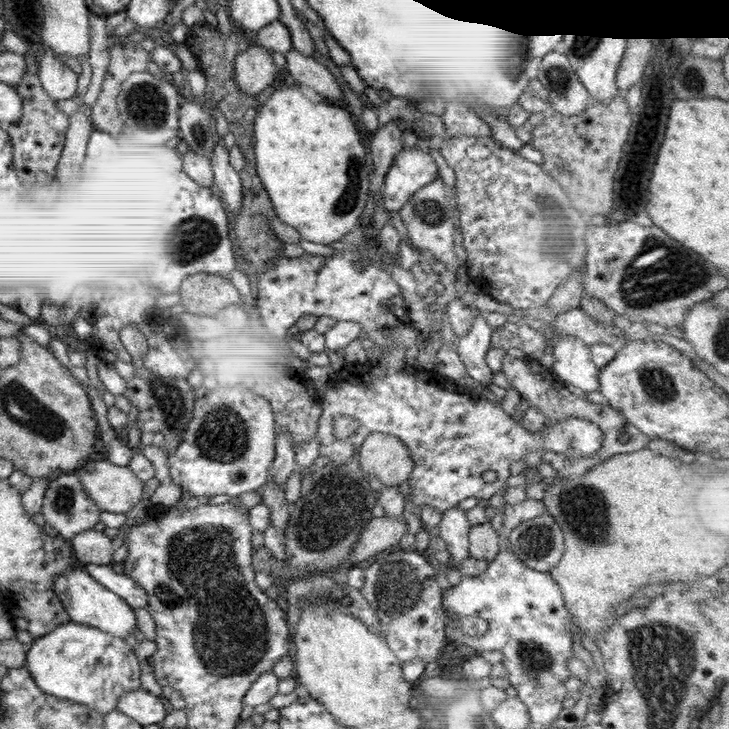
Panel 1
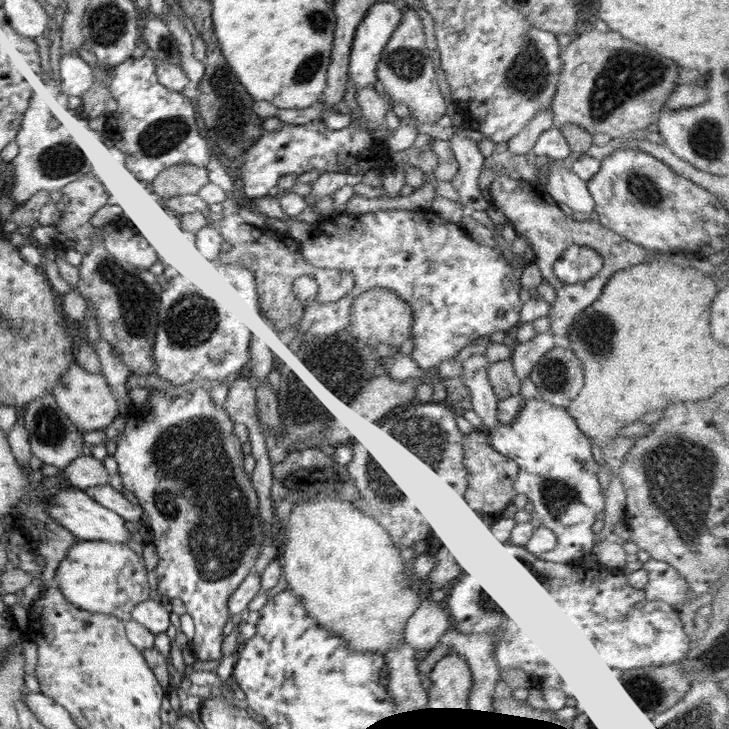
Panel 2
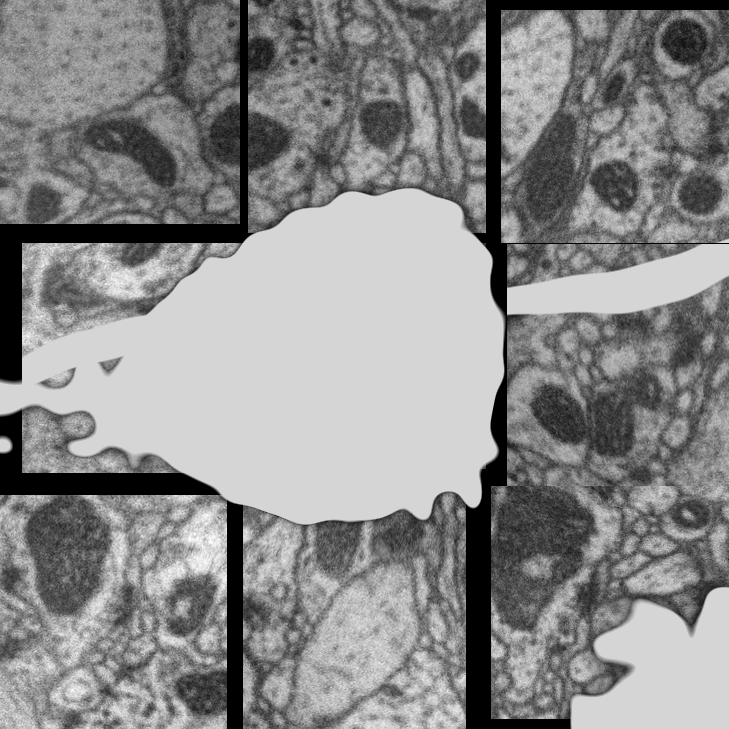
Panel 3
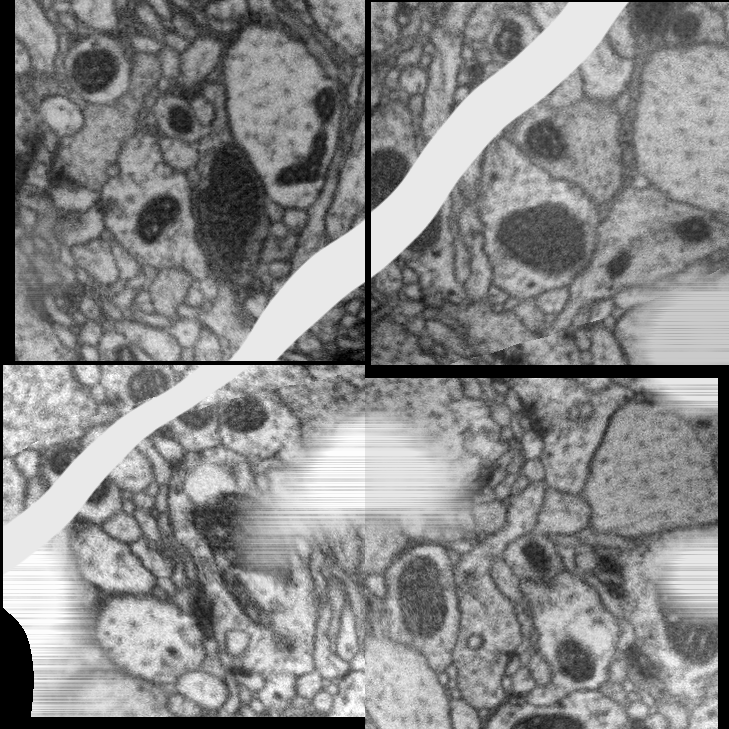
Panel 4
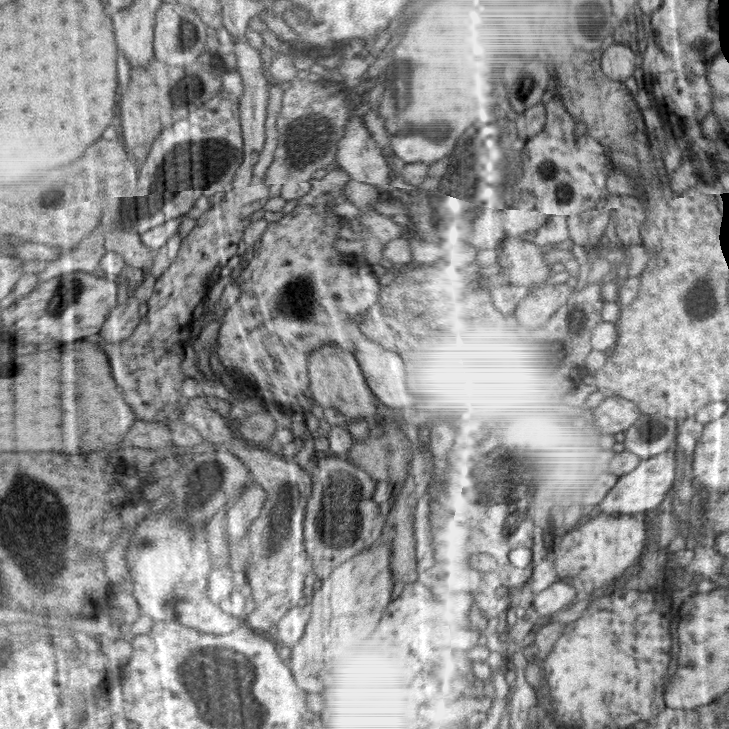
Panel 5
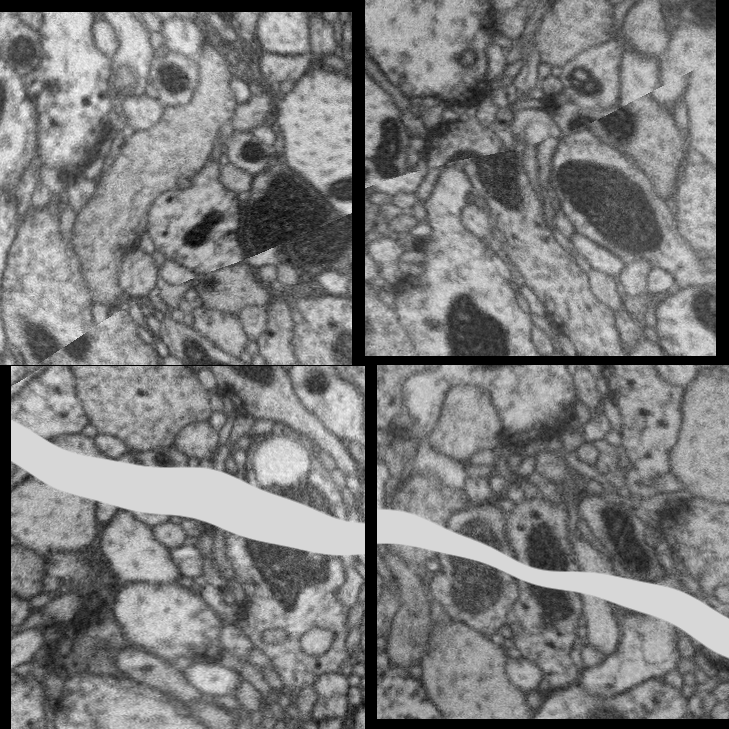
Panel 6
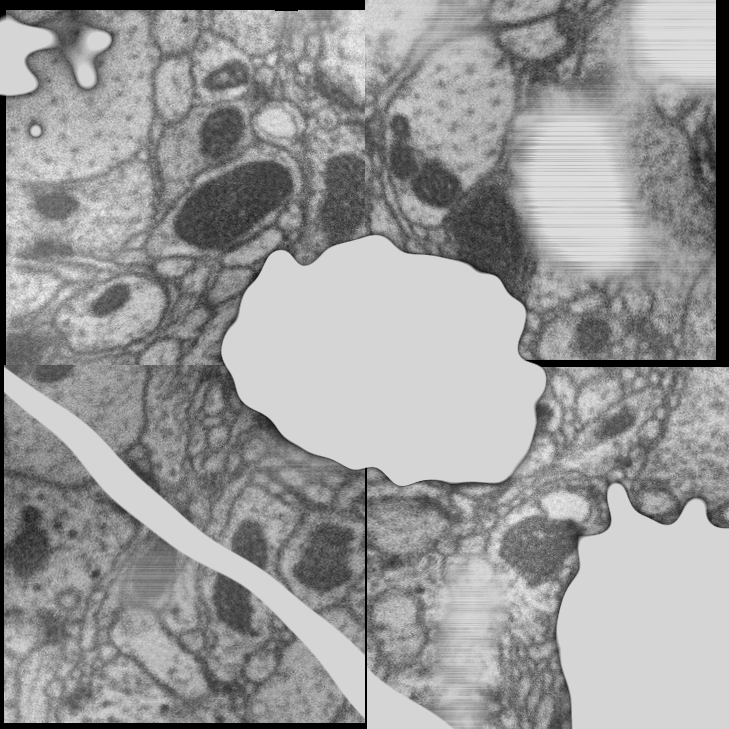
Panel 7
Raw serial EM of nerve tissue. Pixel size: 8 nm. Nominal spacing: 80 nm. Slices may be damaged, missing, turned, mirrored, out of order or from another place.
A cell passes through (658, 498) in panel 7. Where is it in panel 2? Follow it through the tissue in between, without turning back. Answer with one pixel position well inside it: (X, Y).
(88, 404)

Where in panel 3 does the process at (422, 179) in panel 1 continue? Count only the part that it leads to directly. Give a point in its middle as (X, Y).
(425, 129)

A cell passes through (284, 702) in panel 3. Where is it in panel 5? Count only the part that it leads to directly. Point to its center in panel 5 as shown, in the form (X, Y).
(293, 625)

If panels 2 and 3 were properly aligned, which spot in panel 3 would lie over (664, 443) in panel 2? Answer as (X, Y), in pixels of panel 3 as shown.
(84, 513)

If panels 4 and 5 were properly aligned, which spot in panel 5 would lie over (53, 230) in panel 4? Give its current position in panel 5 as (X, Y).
(652, 183)

